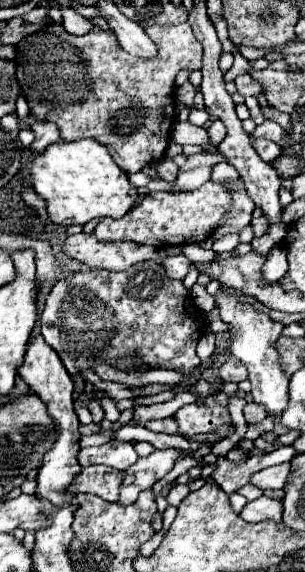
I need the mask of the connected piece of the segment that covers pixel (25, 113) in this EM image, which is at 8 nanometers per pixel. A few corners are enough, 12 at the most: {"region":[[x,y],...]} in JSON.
{"region":[[22,94],[16,101],[16,114],[21,129],[30,128],[27,122],[30,109]]}

